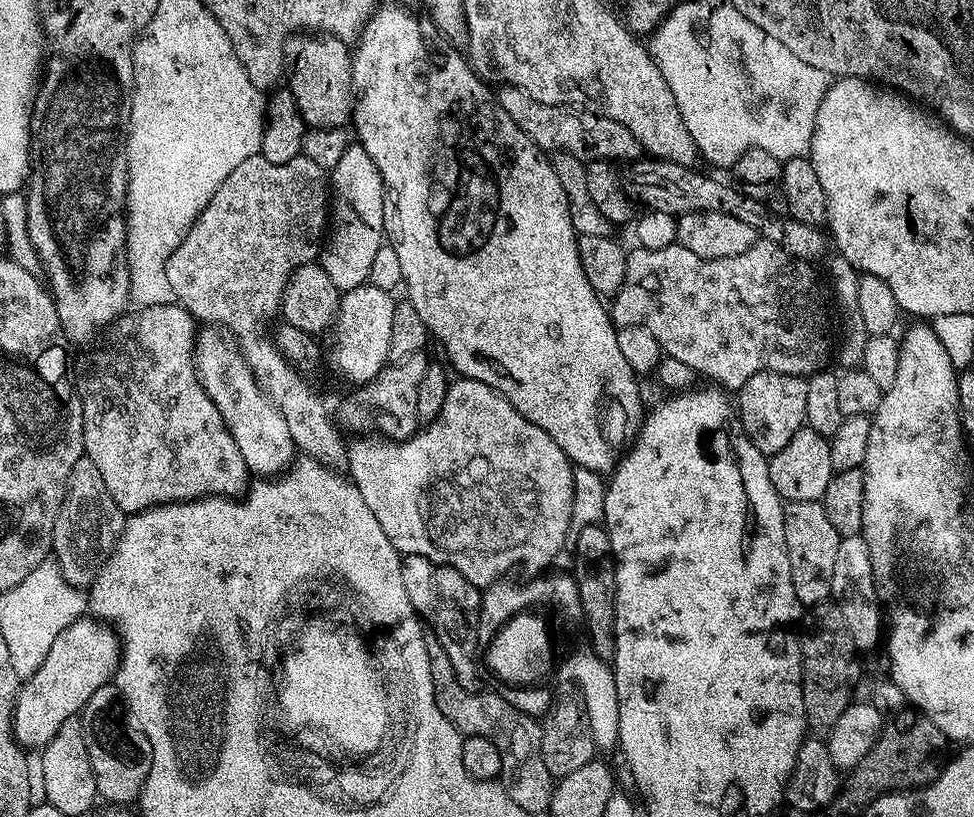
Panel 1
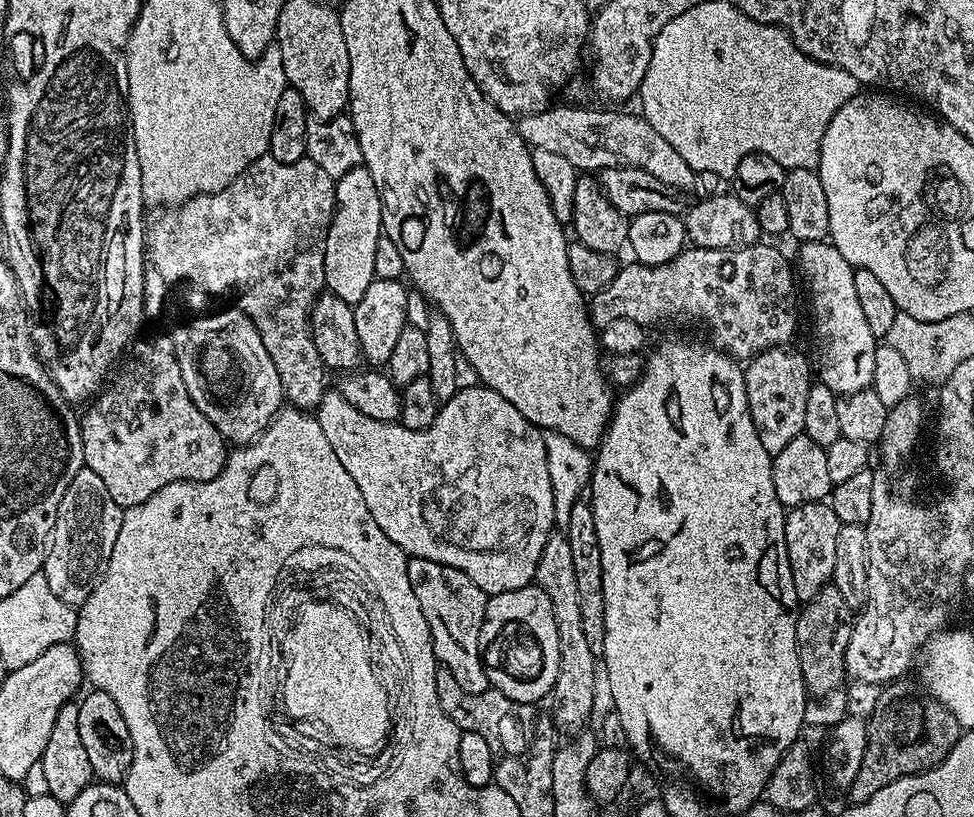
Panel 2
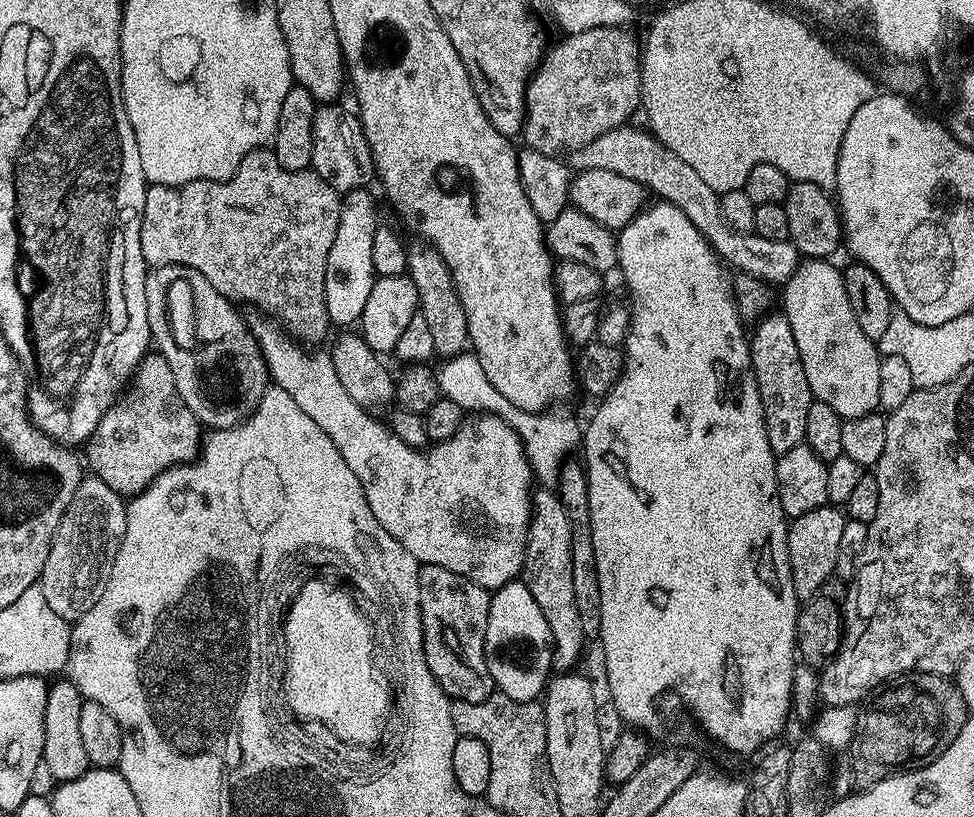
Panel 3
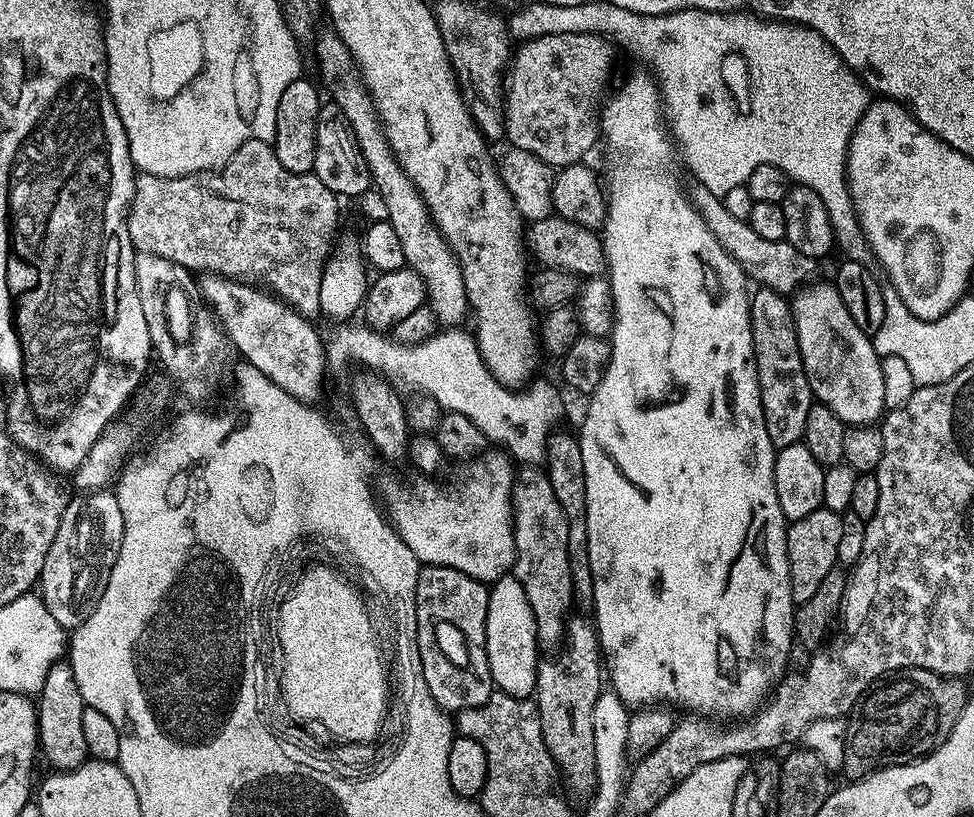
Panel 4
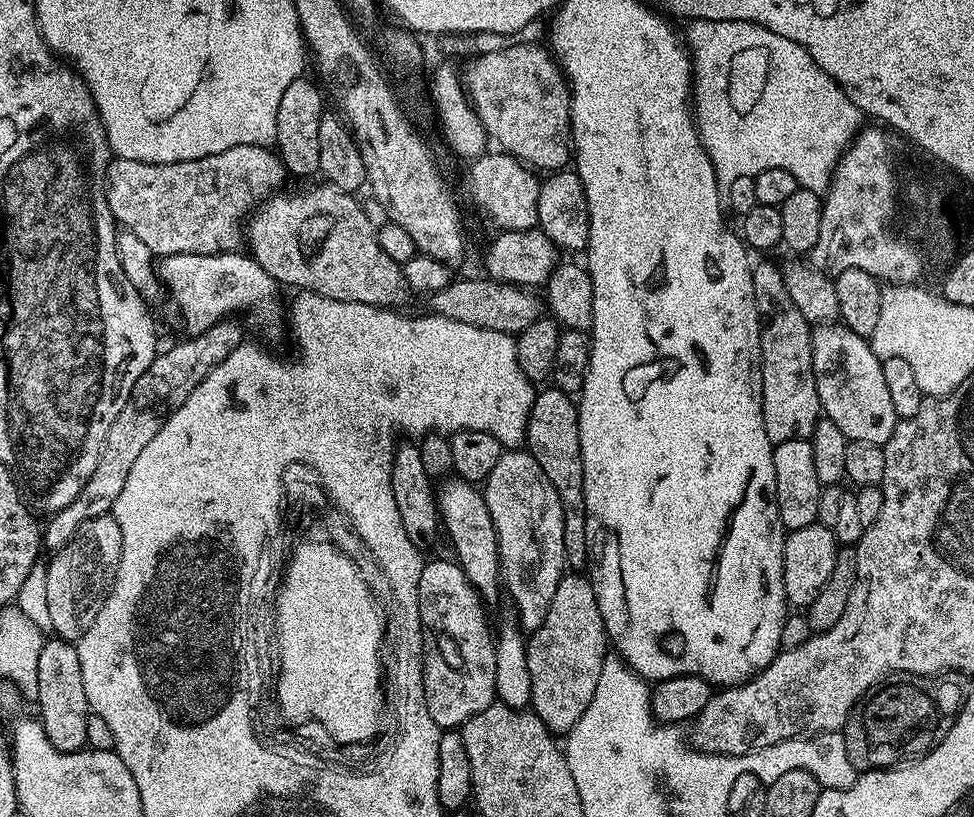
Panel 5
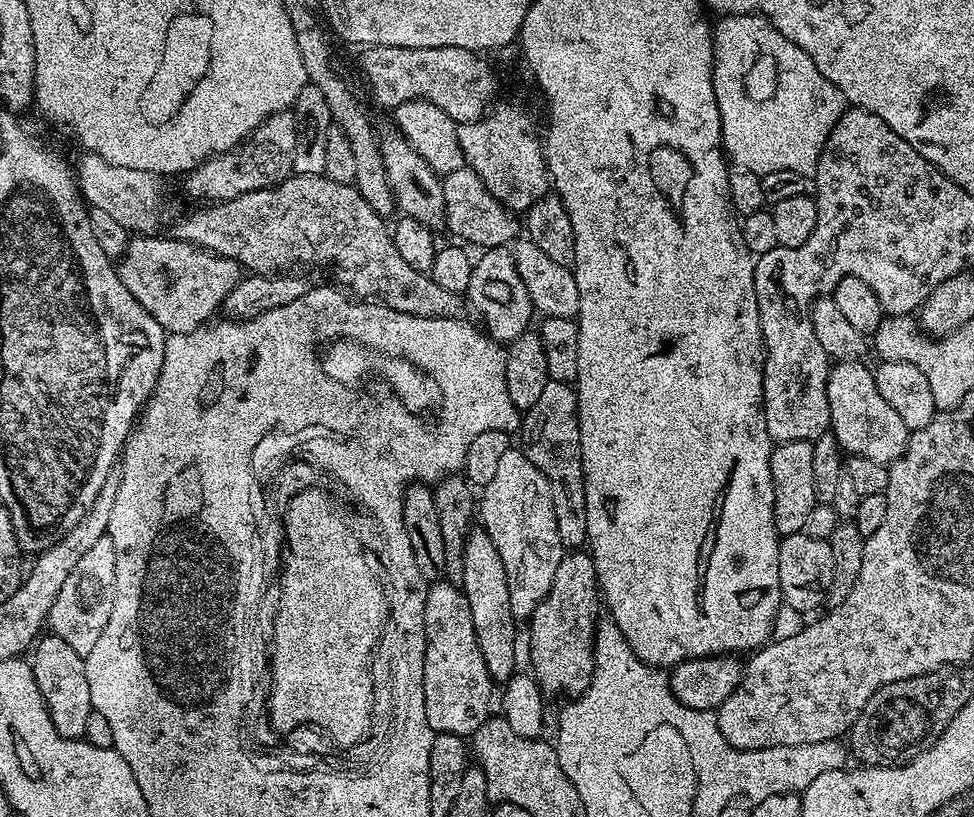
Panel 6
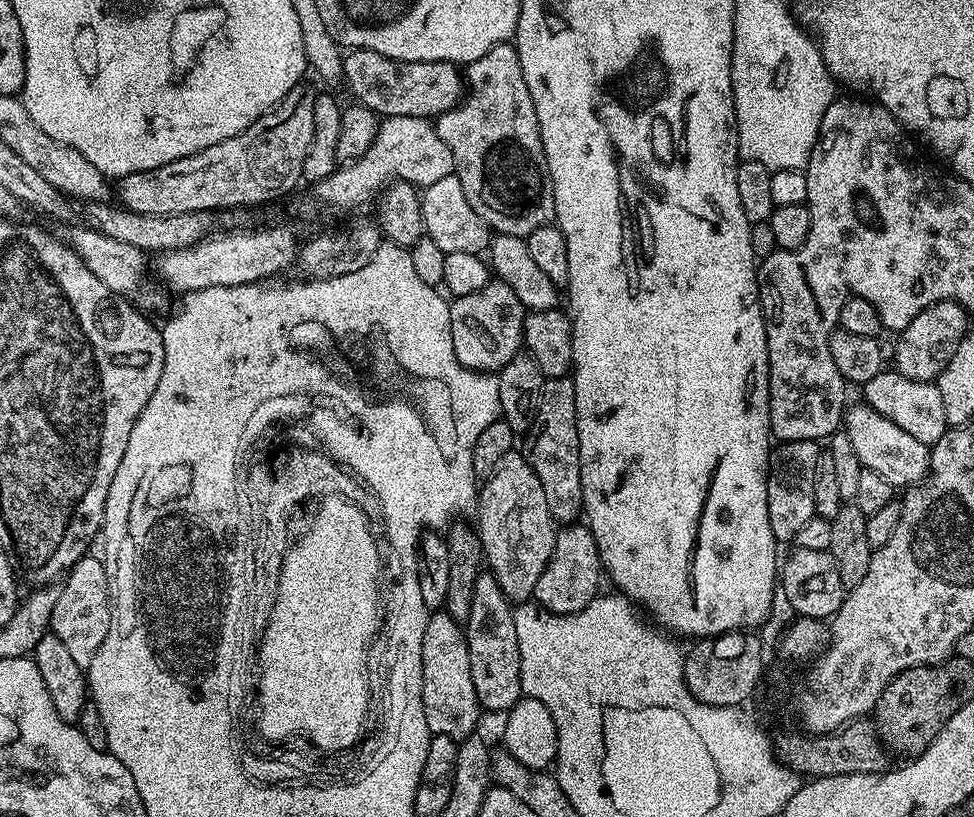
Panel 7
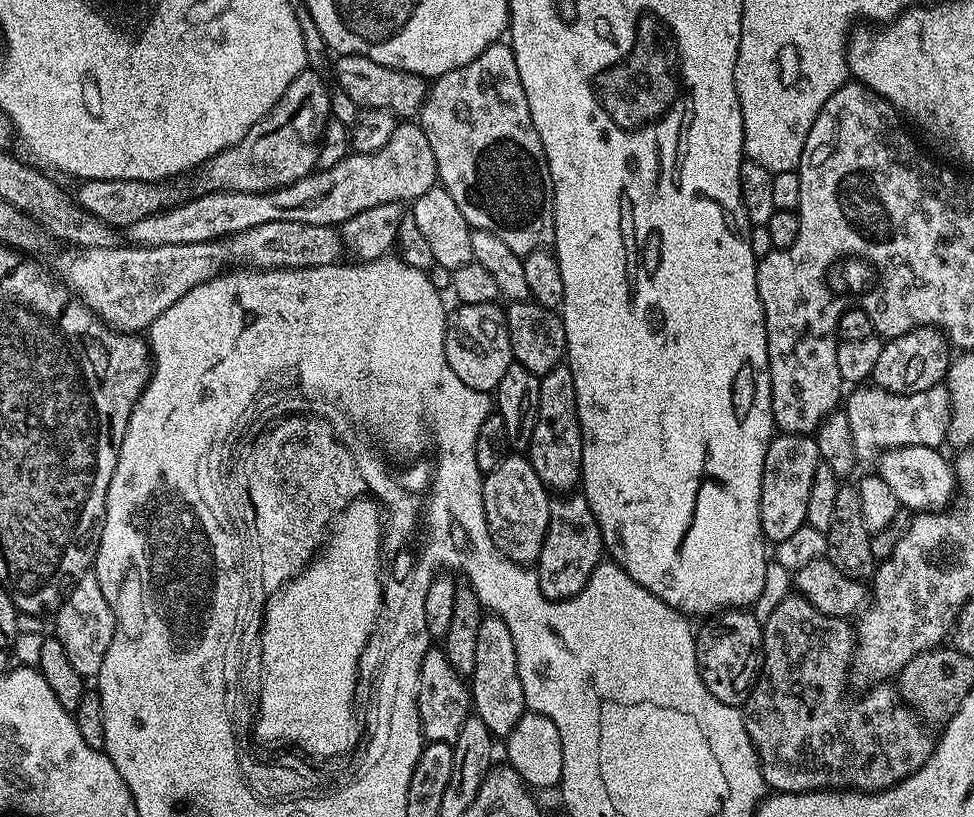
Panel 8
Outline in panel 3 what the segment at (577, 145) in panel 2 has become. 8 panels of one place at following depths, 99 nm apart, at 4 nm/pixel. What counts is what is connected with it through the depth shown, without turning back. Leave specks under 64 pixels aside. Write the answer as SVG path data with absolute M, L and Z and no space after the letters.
M632 127L611 128L609 132L594 138L585 148L576 149L570 156L571 167L576 170L614 170L626 178L634 178L634 182L644 185L649 193L657 192L661 201L678 206L678 210L682 210L686 218L690 218L690 222L694 222L696 229L708 239L709 246L716 251L721 261L740 268L736 270L756 276L772 286L783 285L790 274L794 274L802 257L791 240L771 240L755 234L737 232L730 227L720 208L718 193L710 190L710 186L706 186L706 181L690 165L682 162L682 158L678 158L678 154L668 149L651 131L643 127Z

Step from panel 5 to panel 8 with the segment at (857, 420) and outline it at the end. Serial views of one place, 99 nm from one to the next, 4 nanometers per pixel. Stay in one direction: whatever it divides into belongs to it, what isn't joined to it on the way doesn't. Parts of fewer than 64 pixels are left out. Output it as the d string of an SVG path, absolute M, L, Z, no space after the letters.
M902 446L881 452L878 457L878 475L886 478L890 490L894 490L901 509L913 513L938 512L947 509L957 491L956 474L953 465L943 456L940 448L926 446Z

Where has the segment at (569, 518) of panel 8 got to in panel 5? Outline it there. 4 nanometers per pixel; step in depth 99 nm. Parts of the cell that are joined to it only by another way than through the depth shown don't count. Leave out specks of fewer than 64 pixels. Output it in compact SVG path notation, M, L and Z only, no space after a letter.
M572 570L558 582L558 590L554 594L554 602L550 602L550 610L546 610L544 625L537 632L531 633L526 640L526 666L530 666L531 711L553 734L566 734L586 714L590 702L594 698L594 690L598 690L598 678L602 674L604 660L610 654L608 631L602 622L602 610L598 610L598 602L594 594L594 586L587 575Z

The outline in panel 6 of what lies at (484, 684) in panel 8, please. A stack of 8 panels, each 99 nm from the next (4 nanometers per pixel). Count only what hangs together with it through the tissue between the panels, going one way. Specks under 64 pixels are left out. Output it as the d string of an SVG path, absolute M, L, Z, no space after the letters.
M473 527L466 538L466 546L462 550L462 589L466 602L470 602L470 618L474 618L474 634L478 634L478 650L482 650L482 662L486 662L486 670L493 682L503 682L517 675L516 668L516 628L518 621L514 618L514 610L510 610L510 586L506 586L506 566L502 566L502 554L498 554L498 546L490 538L483 527Z

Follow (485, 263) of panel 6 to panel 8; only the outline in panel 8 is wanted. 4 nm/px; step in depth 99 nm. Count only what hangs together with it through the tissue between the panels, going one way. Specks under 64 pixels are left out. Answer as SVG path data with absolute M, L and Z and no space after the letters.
M499 303L460 304L447 313L444 322L444 349L450 370L479 392L495 393L502 374L513 364L512 347L508 334L508 318Z

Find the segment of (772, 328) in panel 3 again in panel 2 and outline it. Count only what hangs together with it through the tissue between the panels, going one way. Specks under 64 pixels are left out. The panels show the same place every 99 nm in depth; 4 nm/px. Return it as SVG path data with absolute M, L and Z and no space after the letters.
M781 346L771 348L765 352L759 352L747 361L744 368L744 381L746 382L746 394L748 395L748 405L750 406L750 416L754 418L754 430L758 430L758 439L762 441L762 446L771 456L777 456L789 442L794 442L804 431L806 422L806 394L810 394L814 383L814 372L810 367L810 360L800 352L795 352L795 347Z

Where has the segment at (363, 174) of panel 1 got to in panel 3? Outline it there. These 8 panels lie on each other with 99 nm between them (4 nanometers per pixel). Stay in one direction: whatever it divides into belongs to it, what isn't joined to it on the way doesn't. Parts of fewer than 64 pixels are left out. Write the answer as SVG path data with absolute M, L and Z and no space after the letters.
M359 188L342 196L338 234L334 234L334 246L330 246L330 258L326 258L326 310L333 325L352 326L359 321L376 281L371 250L378 219L376 200L370 193L368 188Z

